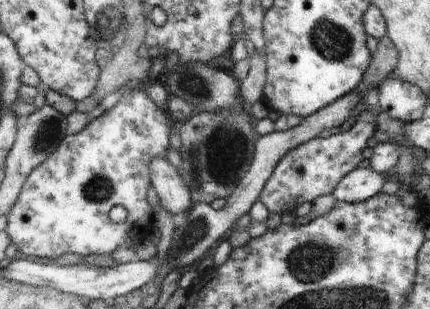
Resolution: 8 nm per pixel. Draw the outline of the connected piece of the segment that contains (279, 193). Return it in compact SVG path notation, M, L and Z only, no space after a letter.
M363 111L348 131L327 138L310 139L286 153L261 191L259 199L263 201L263 205L271 213L281 215L293 212L293 209L302 203L313 203L323 195L331 193L341 178L358 167L359 162L363 160L361 153L368 147L367 141L377 129L375 116L371 111Z

